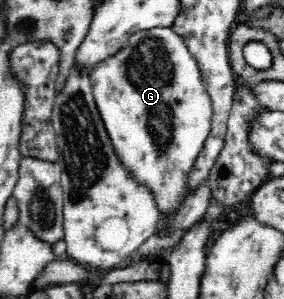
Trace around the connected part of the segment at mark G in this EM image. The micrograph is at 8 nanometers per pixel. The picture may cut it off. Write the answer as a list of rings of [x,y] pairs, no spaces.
[[[153,28],[146,29],[142,32],[138,32],[133,35],[129,40],[128,47],[119,51],[117,55],[111,56],[106,62],[99,64],[97,69],[90,73],[89,75],[91,81],[91,88],[93,91],[93,98],[95,99],[98,111],[104,120],[105,127],[107,128],[107,133],[113,142],[114,149],[118,149],[118,153],[122,153],[122,164],[144,184],[150,186],[150,190],[154,192],[156,196],[156,204],[160,208],[160,213],[168,212],[170,210],[176,210],[180,207],[179,201],[181,198],[181,193],[183,192],[183,187],[185,186],[185,179],[189,174],[190,166],[194,159],[197,158],[198,152],[204,147],[205,140],[208,139],[208,135],[211,131],[211,117],[213,114],[213,109],[211,108],[211,99],[204,87],[202,81],[202,75],[200,74],[200,69],[196,60],[192,57],[187,45],[178,34],[172,31],[171,28]]]

